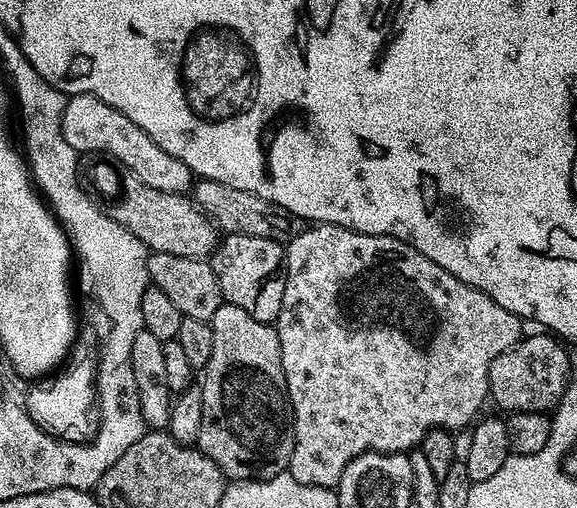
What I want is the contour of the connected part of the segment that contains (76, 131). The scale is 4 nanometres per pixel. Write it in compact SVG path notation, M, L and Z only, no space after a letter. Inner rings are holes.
M71 94L66 99L64 116L62 117L64 138L72 148L76 148L83 155L98 154L94 156L109 156L115 163L127 166L140 181L148 184L150 188L173 194L186 194L193 187L196 175L190 171L188 164L176 160L144 128L136 128L124 112L112 108L112 104L106 104L91 94Z

